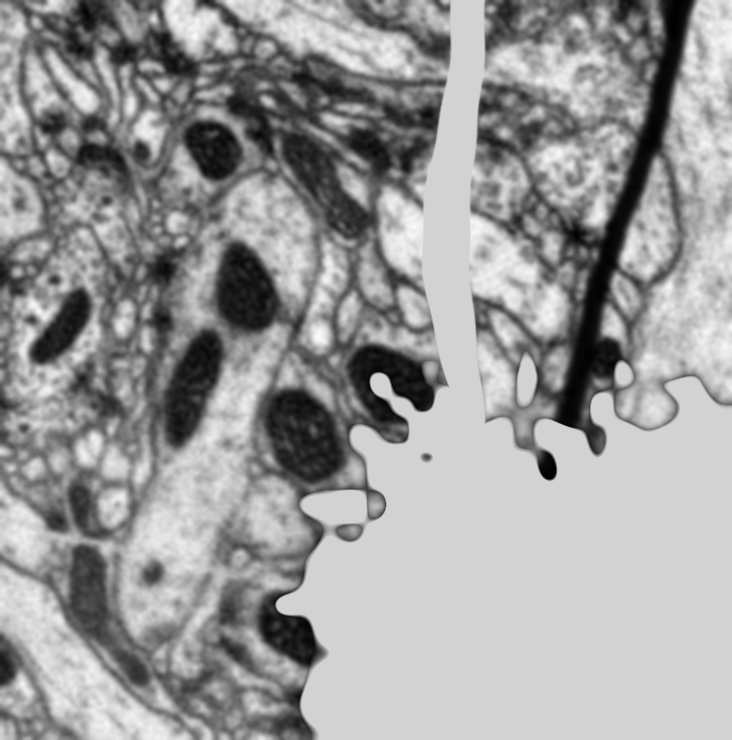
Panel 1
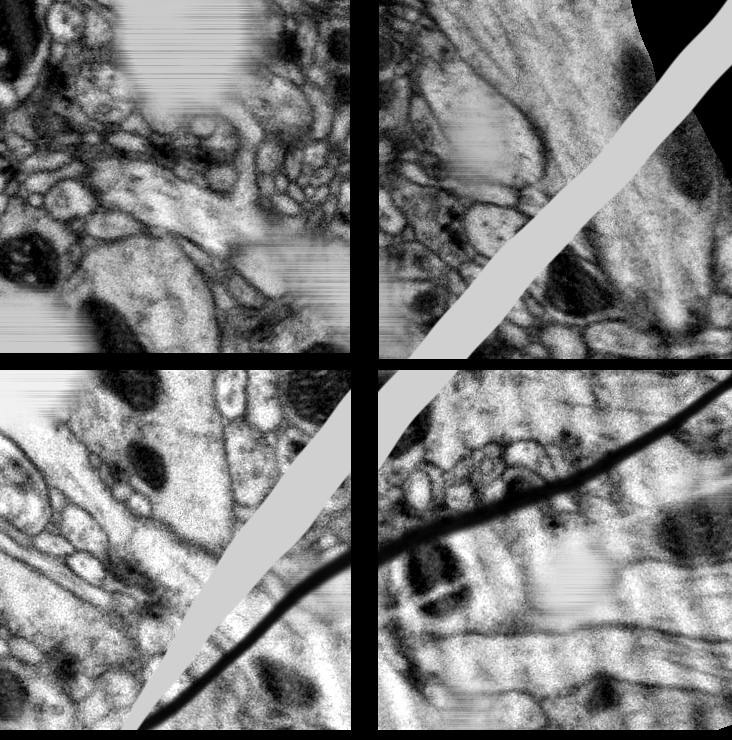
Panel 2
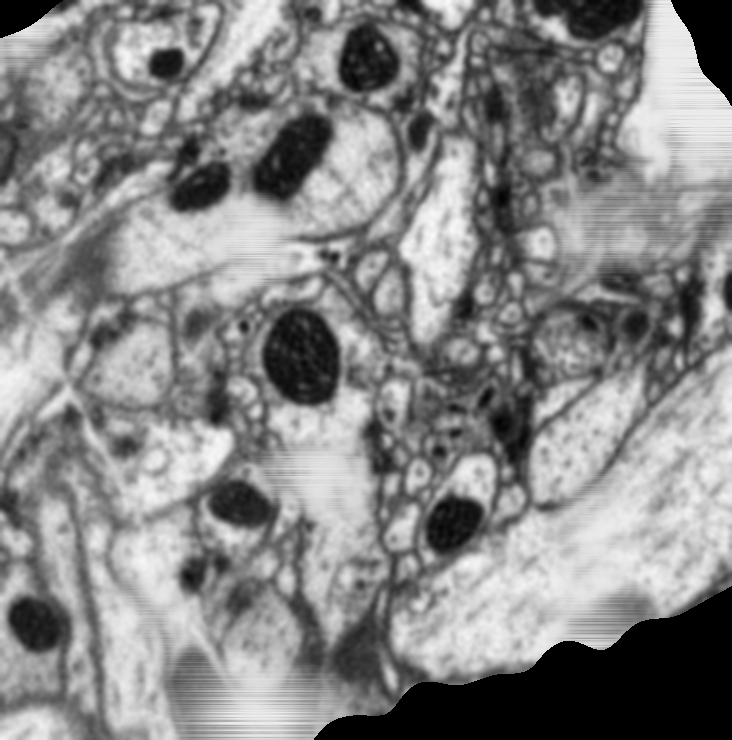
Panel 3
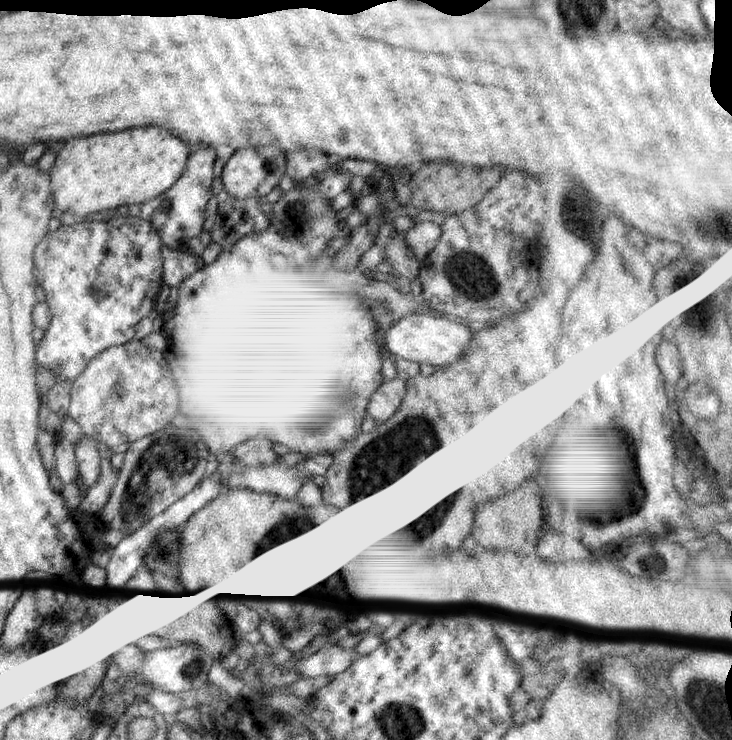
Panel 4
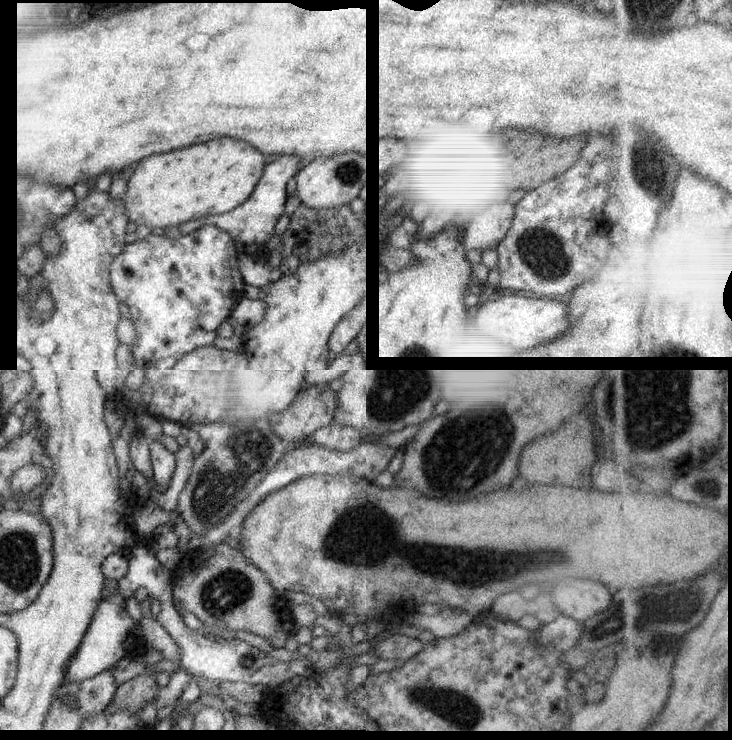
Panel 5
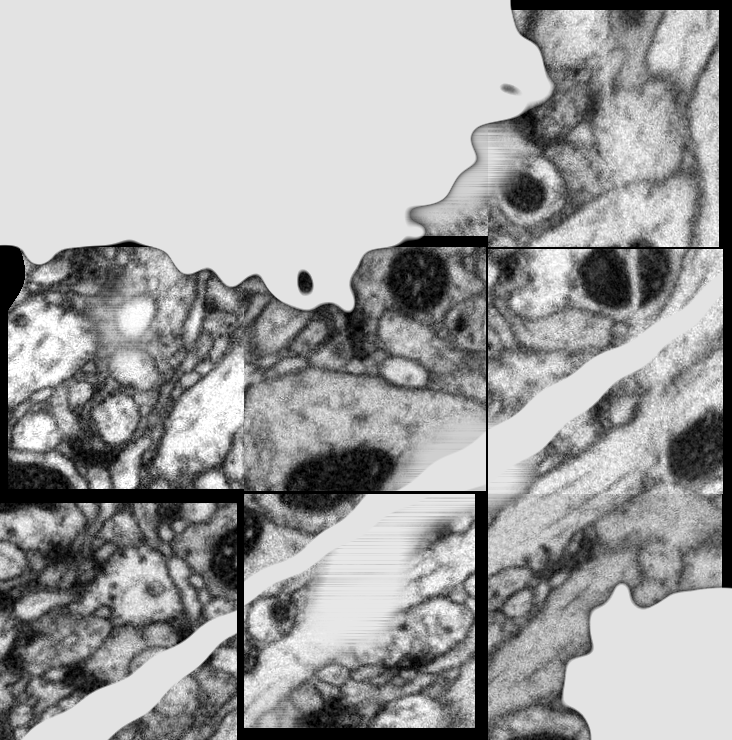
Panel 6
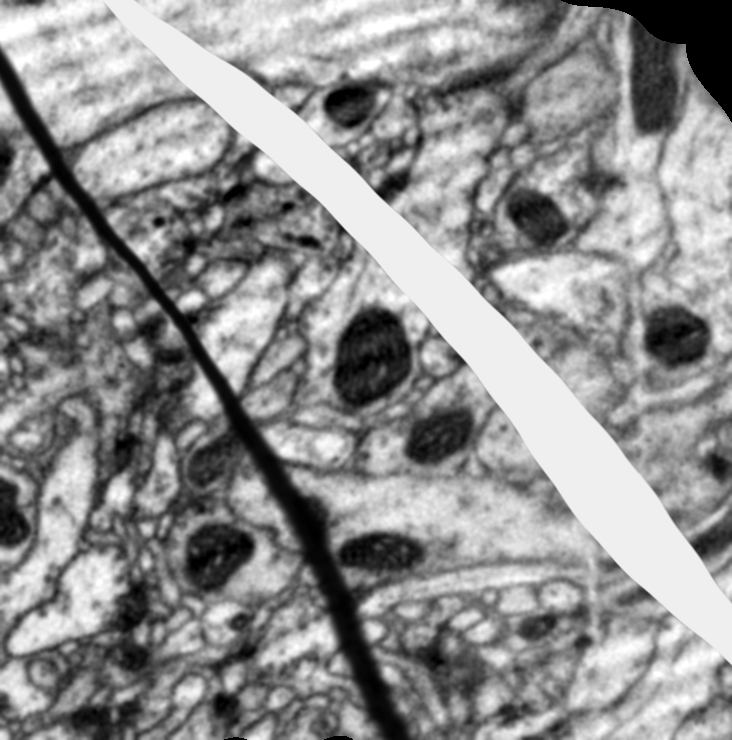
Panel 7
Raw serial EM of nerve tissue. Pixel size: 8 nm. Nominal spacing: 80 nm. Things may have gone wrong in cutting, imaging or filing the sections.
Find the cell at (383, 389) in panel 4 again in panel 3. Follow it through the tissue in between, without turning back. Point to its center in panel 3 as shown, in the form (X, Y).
(238, 391)

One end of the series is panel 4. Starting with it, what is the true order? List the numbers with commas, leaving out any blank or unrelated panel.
4, 5, 1, 7, 3, 2, 6

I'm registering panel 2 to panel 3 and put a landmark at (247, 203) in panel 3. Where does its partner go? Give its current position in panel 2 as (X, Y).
(167, 422)

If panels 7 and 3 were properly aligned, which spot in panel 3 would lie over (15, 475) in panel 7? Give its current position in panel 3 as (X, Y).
(576, 45)

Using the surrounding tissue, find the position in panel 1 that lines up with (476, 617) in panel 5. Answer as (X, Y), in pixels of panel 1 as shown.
(130, 393)

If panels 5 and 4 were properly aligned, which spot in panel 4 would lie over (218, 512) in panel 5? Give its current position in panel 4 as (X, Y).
(142, 527)

